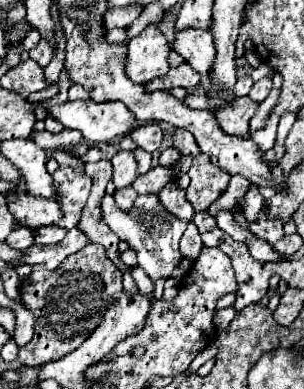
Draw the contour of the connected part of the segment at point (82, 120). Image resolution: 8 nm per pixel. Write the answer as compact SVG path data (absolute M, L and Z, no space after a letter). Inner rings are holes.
M118 101L50 103L46 111L64 127L78 129L90 143L106 143L114 137L122 137L138 123L138 119L134 119L134 113L130 113L130 109Z

